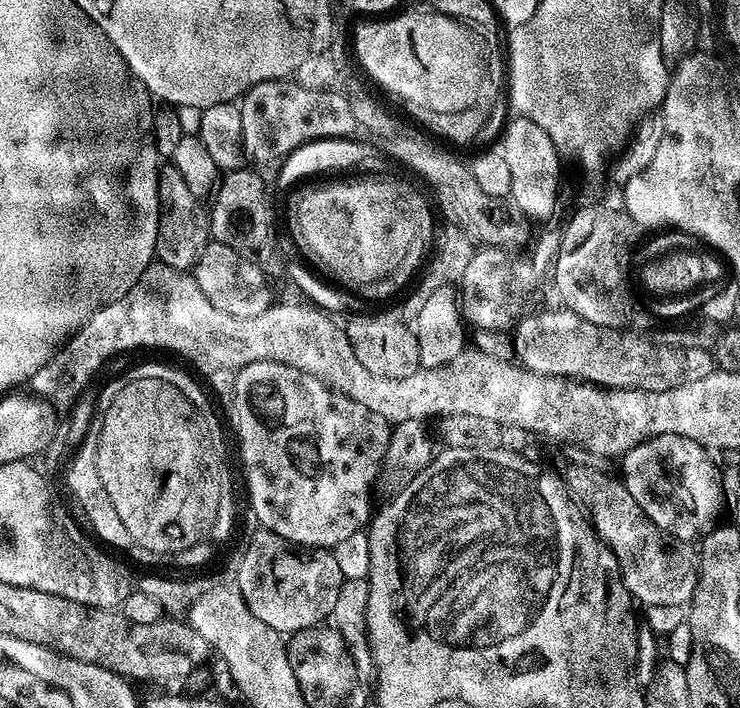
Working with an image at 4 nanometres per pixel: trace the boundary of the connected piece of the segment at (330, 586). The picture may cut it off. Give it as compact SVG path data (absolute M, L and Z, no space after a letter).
M267 530L253 533L246 556L235 566L234 586L242 594L246 606L250 606L250 614L262 618L270 630L281 634L323 625L331 617L338 590L345 582L331 550L297 550L287 540Z

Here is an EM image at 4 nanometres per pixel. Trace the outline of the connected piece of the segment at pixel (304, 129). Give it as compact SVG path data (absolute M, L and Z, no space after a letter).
M267 80L258 82L239 97L238 107L242 114L242 140L244 153L255 159L260 165L271 160L285 158L296 148L312 140L330 139L332 137L351 137L356 128L356 116L344 96L339 96L336 90L312 91L288 80Z

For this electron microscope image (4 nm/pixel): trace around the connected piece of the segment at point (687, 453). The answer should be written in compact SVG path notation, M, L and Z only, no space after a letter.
M662 434L634 446L622 457L624 476L622 483L630 494L634 494L634 502L642 506L642 510L660 527L660 531L676 536L679 540L699 541L717 527L716 519L720 516L720 507L724 504L724 488L720 485L720 472L711 460L709 449L703 448L690 438L682 438L678 434Z

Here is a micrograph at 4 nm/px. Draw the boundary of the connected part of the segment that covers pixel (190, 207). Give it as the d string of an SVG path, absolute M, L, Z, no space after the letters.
M170 162L161 163L158 174L158 206L160 207L160 217L158 218L158 238L156 239L155 259L161 260L166 266L174 266L179 272L188 272L193 267L194 261L201 252L204 245L209 243L210 232L206 227L206 216L200 213L198 208L198 198L190 194L186 187L186 182L182 179L182 174L178 174L178 166Z

